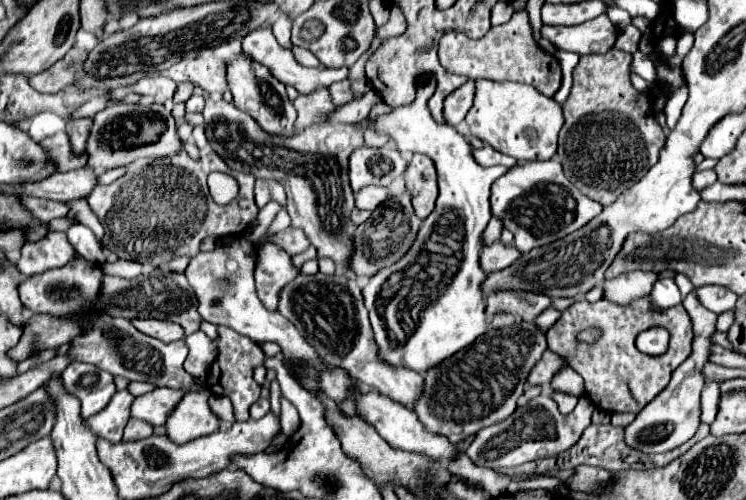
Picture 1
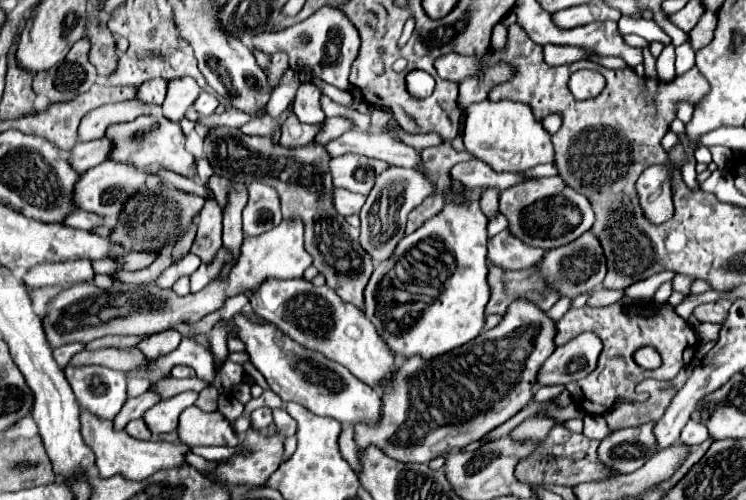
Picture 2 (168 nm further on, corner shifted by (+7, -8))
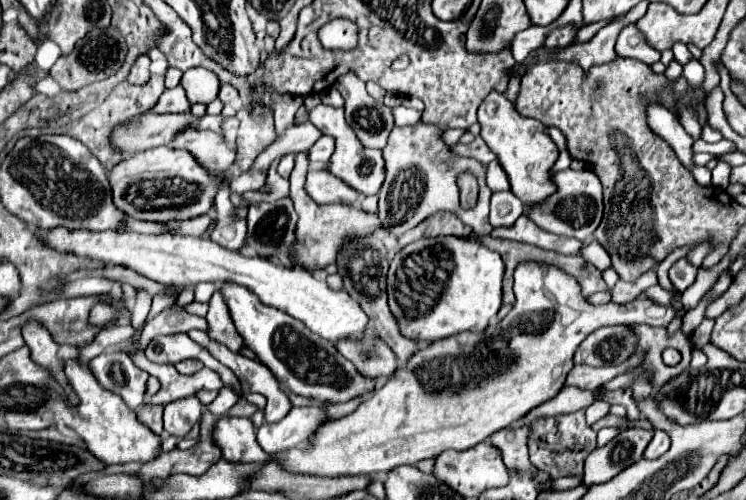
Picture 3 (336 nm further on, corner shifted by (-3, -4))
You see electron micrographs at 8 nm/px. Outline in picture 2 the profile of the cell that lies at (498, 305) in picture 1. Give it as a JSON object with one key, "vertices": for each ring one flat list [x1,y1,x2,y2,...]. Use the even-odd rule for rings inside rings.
{"vertices":[[490,268,490,302,486,304,486,314,506,314,508,306,522,298,530,300,542,312,548,312,560,296,556,296,556,292,546,292,534,270,536,268,528,268,524,272,504,272,500,268]]}

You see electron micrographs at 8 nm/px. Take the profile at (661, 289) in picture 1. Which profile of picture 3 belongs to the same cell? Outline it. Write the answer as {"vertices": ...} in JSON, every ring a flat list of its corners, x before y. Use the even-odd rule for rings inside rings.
{"vertices":[[680,258,670,268,670,280,680,292,684,292,696,280,696,272,698,268,694,264,690,264,686,258]]}

